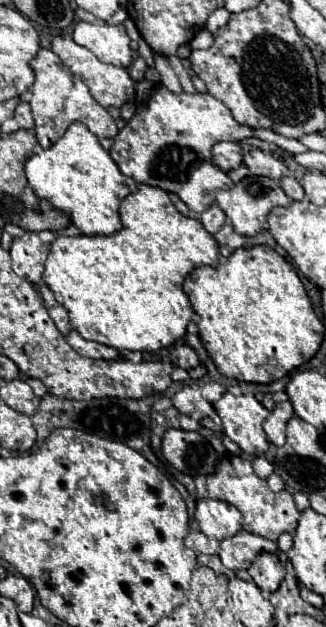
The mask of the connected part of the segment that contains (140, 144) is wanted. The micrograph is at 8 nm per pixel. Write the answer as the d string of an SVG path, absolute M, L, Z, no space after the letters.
M157 87L147 103L147 109L135 115L113 139L111 157L119 165L121 173L133 177L137 183L147 183L165 191L175 189L173 193L187 203L191 213L199 215L215 203L215 193L219 189L231 189L231 185L235 185L225 171L213 165L211 147L219 139L245 139L251 135L275 143L289 153L309 151L297 139L287 139L271 129L251 129L239 125L231 111L211 95L175 95L165 87Z

